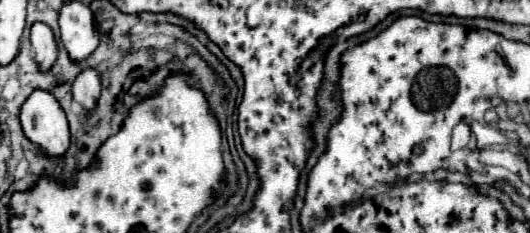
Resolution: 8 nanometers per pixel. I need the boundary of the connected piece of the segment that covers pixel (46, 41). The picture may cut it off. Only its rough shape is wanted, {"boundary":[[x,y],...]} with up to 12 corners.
{"boundary":[[33,24],[31,44],[39,72],[57,60],[51,28]]}

